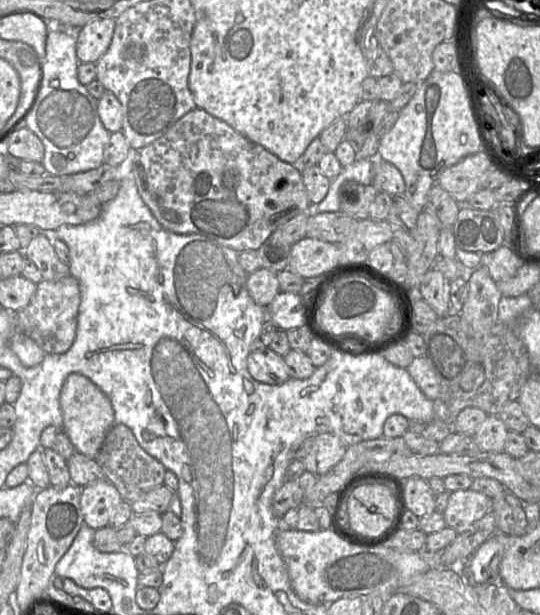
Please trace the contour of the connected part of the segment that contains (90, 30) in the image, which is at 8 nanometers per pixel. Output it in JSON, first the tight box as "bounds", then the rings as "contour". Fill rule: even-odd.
{"bounds":[76,20,115,64],"contour":[[[94,20],[76,32],[76,55],[79,64],[96,63],[108,50],[114,34],[115,20]]]}

